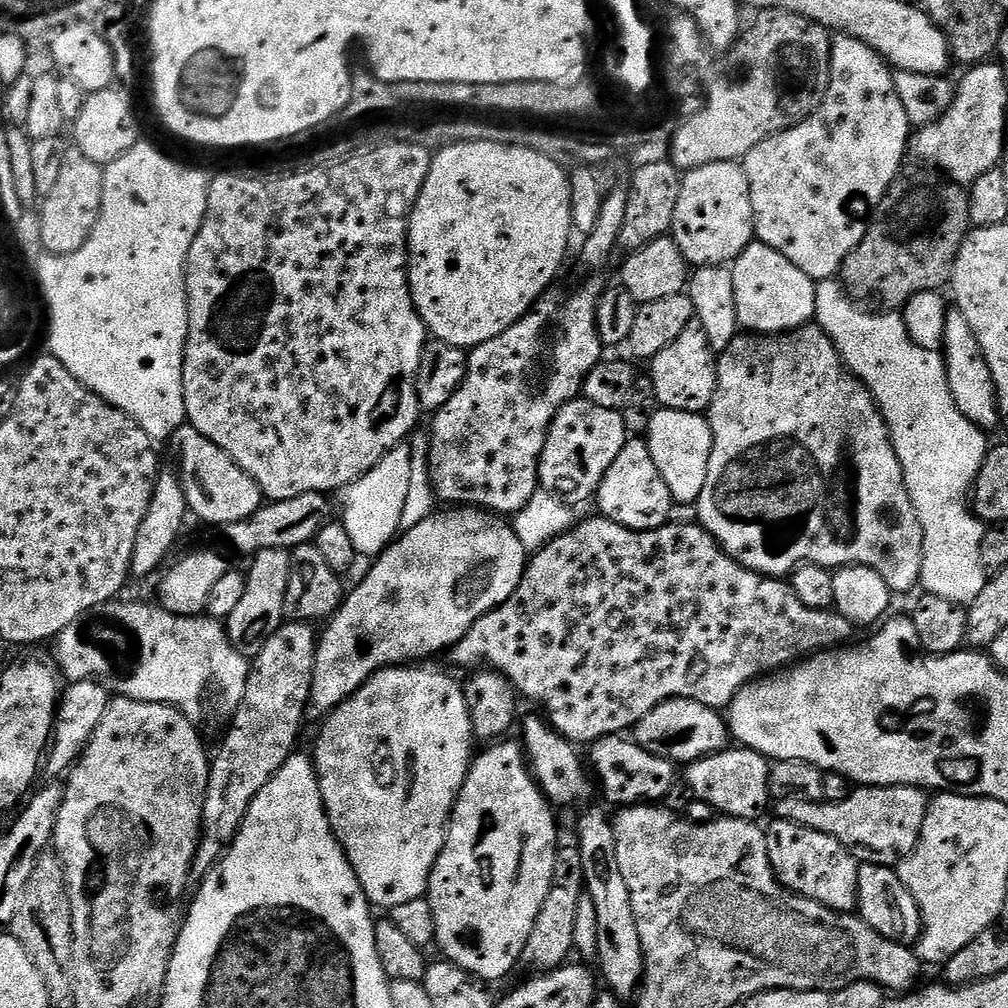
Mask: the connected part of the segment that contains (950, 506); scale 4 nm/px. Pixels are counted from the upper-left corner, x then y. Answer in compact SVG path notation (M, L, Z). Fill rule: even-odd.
M839 279L822 280L816 286L816 318L815 323L830 337L834 342L834 346L840 352L840 356L844 360L844 364L850 369L857 378L864 382L864 385L872 391L872 397L876 400L876 405L880 408L880 412L884 415L884 420L888 424L888 432L892 436L892 445L898 454L898 462L904 471L904 481L908 487L908 493L912 499L914 510L918 514L918 522L924 531L924 553L922 554L922 574L920 575L919 587L923 589L929 596L937 596L938 598L950 598L950 602L958 602L965 606L974 602L974 598L978 598L978 594L982 594L982 586L986 579L986 573L982 566L982 538L986 531L985 521L976 515L971 503L970 493L976 483L978 474L984 465L984 459L988 457L988 449L990 441L987 440L985 433L978 426L971 424L964 417L962 410L958 410L958 406L954 402L954 398L950 394L950 386L948 385L948 371L944 365L944 358L941 353L931 352L930 350L922 350L910 338L910 334L904 325L904 317L900 314L877 314L867 311L852 303L848 298L848 293L844 290L844 285Z

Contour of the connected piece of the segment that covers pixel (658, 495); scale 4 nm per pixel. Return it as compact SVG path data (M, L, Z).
M629 438L622 446L622 454L614 458L610 470L606 470L606 478L598 486L594 497L599 515L608 520L618 522L630 530L645 532L661 528L669 523L668 516L674 509L674 501L670 494L670 486L662 482L662 474L658 474L658 466L654 466L654 458L650 458L648 441L644 438Z

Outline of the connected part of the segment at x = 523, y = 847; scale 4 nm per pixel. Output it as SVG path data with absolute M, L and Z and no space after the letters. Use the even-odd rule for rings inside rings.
M512 738L503 742L492 742L487 745L485 752L475 753L472 767L468 770L468 777L458 794L456 804L452 808L452 814L448 821L444 845L434 862L434 870L428 879L428 891L426 898L430 902L430 910L434 910L434 926L436 927L436 944L441 948L443 959L456 964L462 970L466 970L471 976L481 981L500 980L512 972L516 963L521 963L524 947L530 938L530 930L534 930L534 922L538 918L538 910L542 910L542 902L546 902L546 894L550 894L550 882L554 878L554 862L556 861L556 829L558 820L552 817L553 805L544 797L544 791L536 785L532 777L532 770L528 767L523 747L516 744Z

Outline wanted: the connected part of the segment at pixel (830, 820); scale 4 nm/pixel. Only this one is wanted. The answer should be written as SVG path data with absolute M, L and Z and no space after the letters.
M874 784L853 787L851 794L841 800L799 800L786 798L776 800L775 815L782 820L789 820L798 826L818 830L818 834L830 834L860 864L881 864L887 868L901 864L916 849L918 838L922 834L922 822L926 822L929 793L913 784Z

